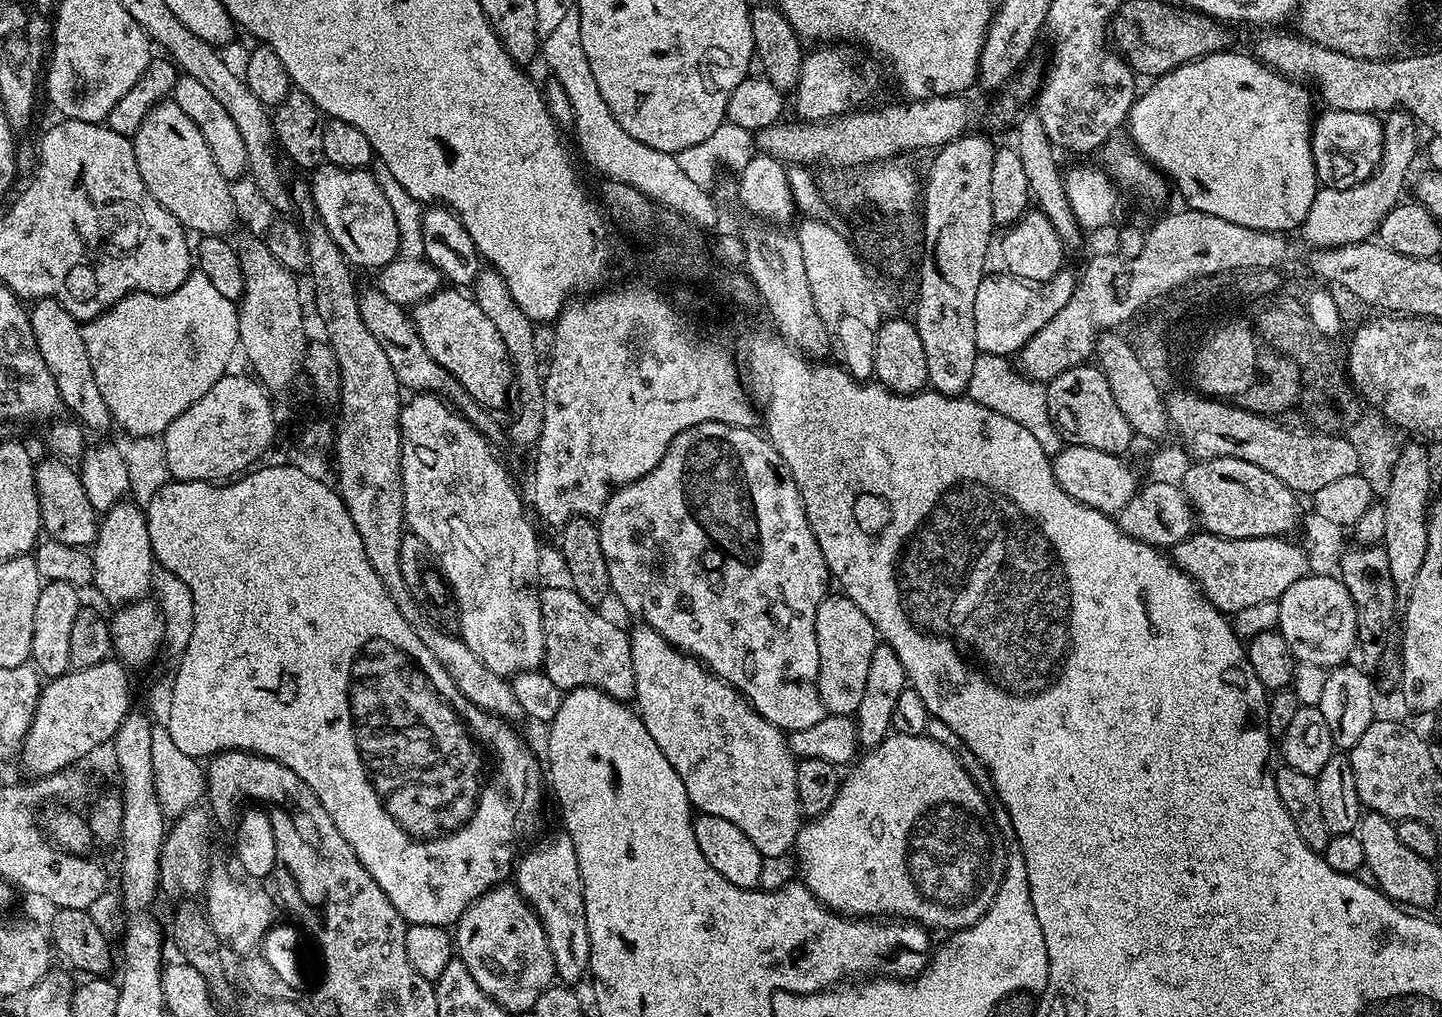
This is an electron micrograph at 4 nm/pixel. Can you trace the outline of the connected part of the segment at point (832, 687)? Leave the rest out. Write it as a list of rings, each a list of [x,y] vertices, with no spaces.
[[[829,594],[818,606],[814,618],[814,634],[818,642],[818,694],[825,713],[833,716],[852,716],[866,694],[866,674],[870,671],[870,658],[874,654],[878,637],[876,628],[854,606],[850,597]]]

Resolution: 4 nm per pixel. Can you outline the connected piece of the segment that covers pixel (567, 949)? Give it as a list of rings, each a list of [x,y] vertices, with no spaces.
[[[557,830],[545,844],[530,849],[521,860],[519,857],[514,864],[514,884],[546,930],[557,977],[569,986],[579,985],[579,980],[589,975],[590,934],[586,930],[584,883],[578,870],[578,854],[574,854],[574,842],[570,842],[567,832]]]

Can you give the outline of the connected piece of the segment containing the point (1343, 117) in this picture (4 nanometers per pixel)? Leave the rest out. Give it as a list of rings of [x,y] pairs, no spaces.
[[[1325,111],[1324,120],[1317,119],[1312,126],[1312,157],[1316,167],[1317,181],[1326,188],[1349,188],[1369,180],[1380,165],[1384,149],[1384,126],[1379,115],[1371,112]]]

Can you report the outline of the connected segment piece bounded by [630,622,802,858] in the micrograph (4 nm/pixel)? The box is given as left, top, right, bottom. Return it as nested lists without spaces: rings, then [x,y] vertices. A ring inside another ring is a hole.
[[[643,622],[637,623],[637,625],[637,628],[631,629],[630,632],[630,654],[632,655],[634,682],[636,683],[634,708],[646,726],[646,730],[650,730],[650,738],[654,738],[654,742],[658,742],[658,750],[662,750],[662,754],[666,754],[666,762],[670,762],[670,766],[674,766],[674,770],[678,770],[678,778],[682,778],[682,786],[686,786],[688,801],[691,802],[693,809],[706,816],[726,818],[729,822],[734,822],[734,826],[738,826],[738,830],[742,830],[742,834],[746,834],[746,838],[750,838],[750,842],[754,842],[754,846],[765,858],[784,856],[787,852],[789,855],[796,847],[796,839],[802,827],[802,813],[798,798],[798,782],[796,781],[798,760],[792,755],[791,748],[788,747],[788,736],[770,722],[766,722],[766,718],[762,718],[755,712],[747,698],[739,690],[730,687],[725,680],[715,676],[713,672],[709,672],[695,656],[680,651],[666,638],[662,638],[650,625]]]

